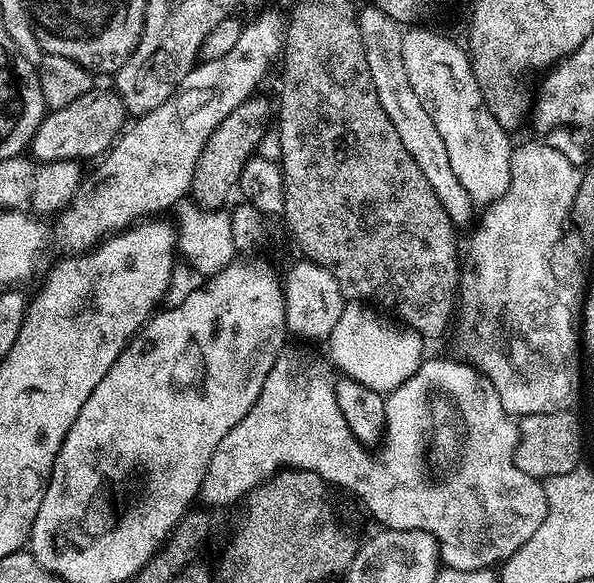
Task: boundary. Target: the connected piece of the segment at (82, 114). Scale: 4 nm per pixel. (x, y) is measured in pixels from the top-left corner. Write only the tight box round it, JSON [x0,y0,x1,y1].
[30,88,126,162]

